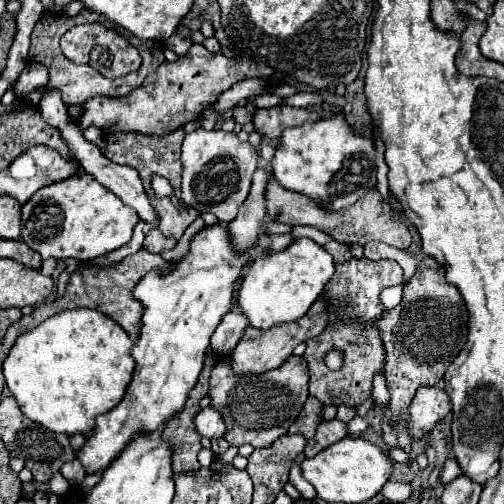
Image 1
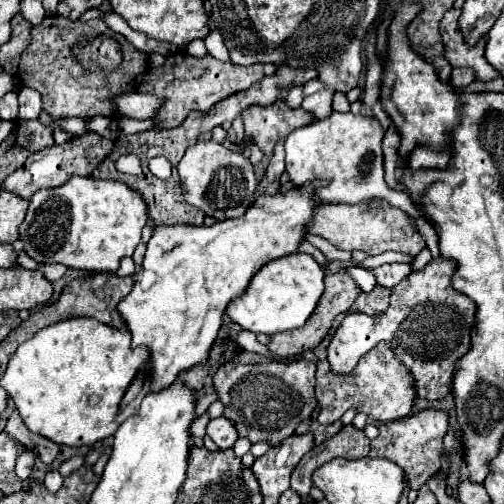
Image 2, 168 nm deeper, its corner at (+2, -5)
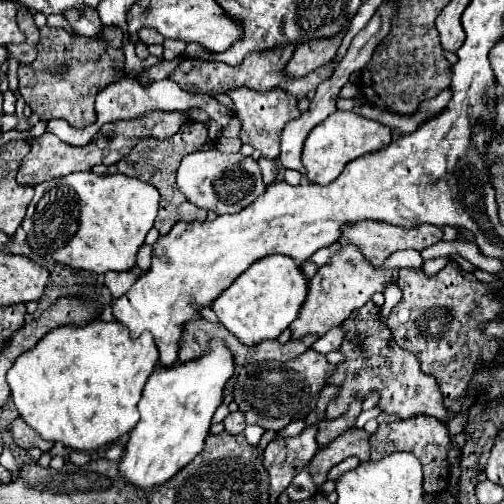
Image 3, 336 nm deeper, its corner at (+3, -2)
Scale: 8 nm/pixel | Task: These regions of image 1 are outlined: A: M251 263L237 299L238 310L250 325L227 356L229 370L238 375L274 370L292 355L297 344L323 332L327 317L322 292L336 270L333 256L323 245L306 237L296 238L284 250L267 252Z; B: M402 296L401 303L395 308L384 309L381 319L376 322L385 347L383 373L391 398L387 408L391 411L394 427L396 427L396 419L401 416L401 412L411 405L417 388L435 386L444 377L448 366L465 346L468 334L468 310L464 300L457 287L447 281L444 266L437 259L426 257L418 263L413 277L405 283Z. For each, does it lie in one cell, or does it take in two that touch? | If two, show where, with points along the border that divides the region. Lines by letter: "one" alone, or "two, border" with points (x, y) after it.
A: two, border (321, 295), (303, 314), (293, 321), (277, 323), (266, 329), (259, 329), (249, 325)
B: one

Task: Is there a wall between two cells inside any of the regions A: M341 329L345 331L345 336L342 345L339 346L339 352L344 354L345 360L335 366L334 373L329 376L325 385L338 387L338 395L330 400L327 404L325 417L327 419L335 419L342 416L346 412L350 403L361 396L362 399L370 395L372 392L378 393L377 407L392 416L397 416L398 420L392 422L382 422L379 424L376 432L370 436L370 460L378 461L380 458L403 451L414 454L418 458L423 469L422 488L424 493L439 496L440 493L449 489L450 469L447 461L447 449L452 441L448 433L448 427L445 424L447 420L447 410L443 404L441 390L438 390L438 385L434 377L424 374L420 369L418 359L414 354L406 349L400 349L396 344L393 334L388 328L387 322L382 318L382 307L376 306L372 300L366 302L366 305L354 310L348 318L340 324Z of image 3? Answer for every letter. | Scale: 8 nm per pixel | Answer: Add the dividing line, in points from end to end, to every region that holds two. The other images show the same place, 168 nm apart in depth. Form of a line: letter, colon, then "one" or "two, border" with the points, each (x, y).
A: two, border (398, 419), (425, 413), (444, 422)

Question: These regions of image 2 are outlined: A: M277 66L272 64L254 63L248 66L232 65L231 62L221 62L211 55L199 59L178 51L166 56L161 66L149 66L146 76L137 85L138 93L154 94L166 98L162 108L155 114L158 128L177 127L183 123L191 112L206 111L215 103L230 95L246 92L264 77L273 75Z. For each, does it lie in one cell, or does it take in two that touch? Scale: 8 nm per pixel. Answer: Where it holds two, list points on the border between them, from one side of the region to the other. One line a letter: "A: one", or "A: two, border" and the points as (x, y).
A: one

